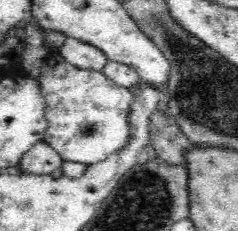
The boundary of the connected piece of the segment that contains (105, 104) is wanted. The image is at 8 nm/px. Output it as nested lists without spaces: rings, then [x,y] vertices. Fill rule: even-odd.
[[[58,51],[49,53],[37,77],[46,102],[47,128],[44,141],[55,149],[63,161],[83,163],[87,167],[104,161],[122,147],[128,136],[128,115],[134,103],[134,91],[114,84],[103,71],[80,69],[68,63]]]

